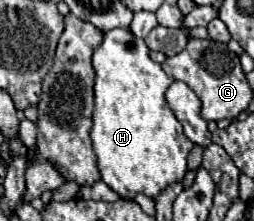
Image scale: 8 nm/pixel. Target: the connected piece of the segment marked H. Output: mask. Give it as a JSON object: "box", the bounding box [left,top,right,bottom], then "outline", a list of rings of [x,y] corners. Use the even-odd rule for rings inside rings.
{"box":[91,28,193,198],"outline":[[[113,28],[103,34],[101,46],[93,52],[93,68],[95,110],[91,140],[99,158],[101,180],[121,198],[133,198],[137,192],[155,198],[167,184],[185,176],[187,154],[193,148],[165,100],[173,78],[149,58],[145,40],[137,38],[129,28]]]}

